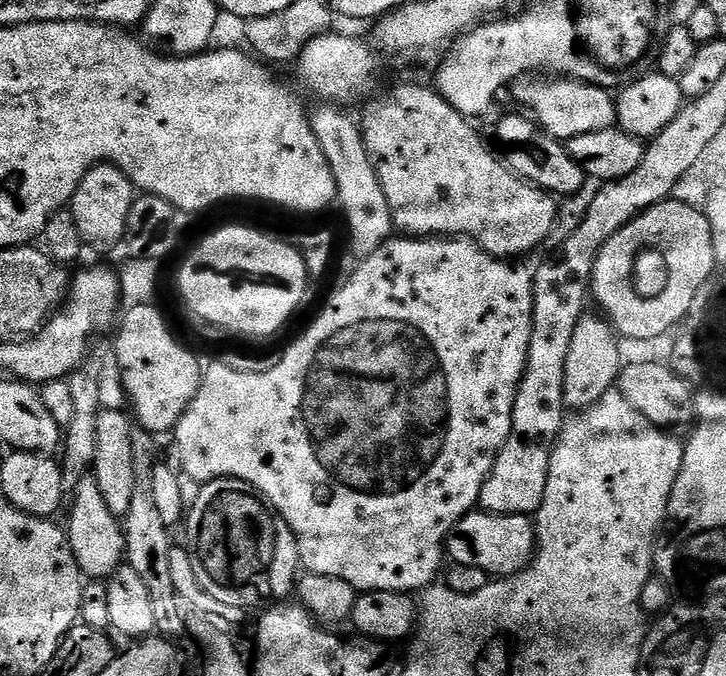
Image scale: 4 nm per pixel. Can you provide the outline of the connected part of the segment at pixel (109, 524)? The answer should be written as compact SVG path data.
M87 474L74 491L76 501L72 504L72 517L68 520L66 531L68 544L72 547L74 558L80 571L88 578L108 578L125 559L125 529L114 514L110 514L110 506L106 506L106 498L98 488L95 475Z

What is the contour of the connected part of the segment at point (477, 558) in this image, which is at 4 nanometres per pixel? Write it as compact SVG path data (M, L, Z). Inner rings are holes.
M473 510L463 516L449 534L446 552L452 564L478 566L492 578L513 576L532 563L538 551L535 523L526 516L499 516L497 512Z

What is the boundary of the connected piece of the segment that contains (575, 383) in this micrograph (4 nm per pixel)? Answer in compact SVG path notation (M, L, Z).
M586 314L570 338L570 354L564 367L564 406L568 410L593 408L607 392L617 387L622 371L618 333L603 315Z

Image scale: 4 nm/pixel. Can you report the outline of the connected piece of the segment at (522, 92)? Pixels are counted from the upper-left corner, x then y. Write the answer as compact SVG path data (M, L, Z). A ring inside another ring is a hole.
M536 78L533 80L536 81L532 85L521 83L519 85L521 88L517 90L516 96L520 100L525 100L536 111L534 116L539 127L549 136L561 142L567 142L578 138L578 134L594 134L598 130L606 130L616 124L616 101L609 89L598 88L595 84L583 84L581 80L571 78Z

